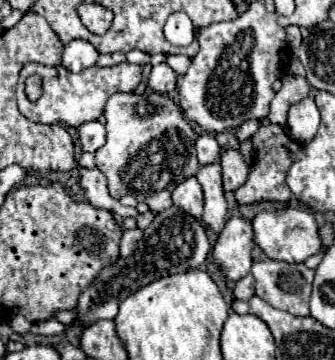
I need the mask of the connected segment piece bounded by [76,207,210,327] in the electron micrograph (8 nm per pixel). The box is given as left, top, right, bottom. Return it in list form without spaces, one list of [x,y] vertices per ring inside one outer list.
[[[170,207],[156,215],[152,225],[148,229],[144,229],[142,243],[144,245],[138,247],[132,257],[126,257],[126,259],[120,257],[114,265],[106,267],[98,275],[98,279],[92,281],[88,285],[88,289],[80,295],[78,307],[76,307],[76,319],[82,323],[82,327],[88,327],[98,319],[114,319],[118,313],[118,305],[128,295],[132,295],[140,287],[144,287],[160,277],[196,269],[198,265],[202,265],[206,261],[208,251],[210,251],[206,231],[200,225],[200,221],[178,211],[176,207]]]

